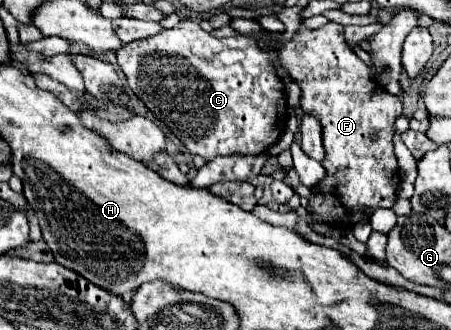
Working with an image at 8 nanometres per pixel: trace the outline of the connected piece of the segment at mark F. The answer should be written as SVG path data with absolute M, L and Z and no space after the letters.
M233 19L231 27L247 37L255 37L261 49L275 49L283 69L289 73L291 81L295 81L301 87L301 109L305 113L313 113L319 117L323 125L323 147L325 147L325 161L323 167L327 169L325 181L313 189L313 199L309 201L309 211L315 213L313 219L321 223L329 223L339 229L351 229L355 223L369 221L371 213L379 207L391 207L397 199L397 185L399 185L399 173L397 173L397 159L393 155L393 127L395 119L401 115L401 103L395 95L381 91L371 67L361 61L355 51L345 43L343 37L343 25L329 23L321 29L305 29L301 27L293 33L291 39L283 39L283 33L271 33L265 31L255 19Z

